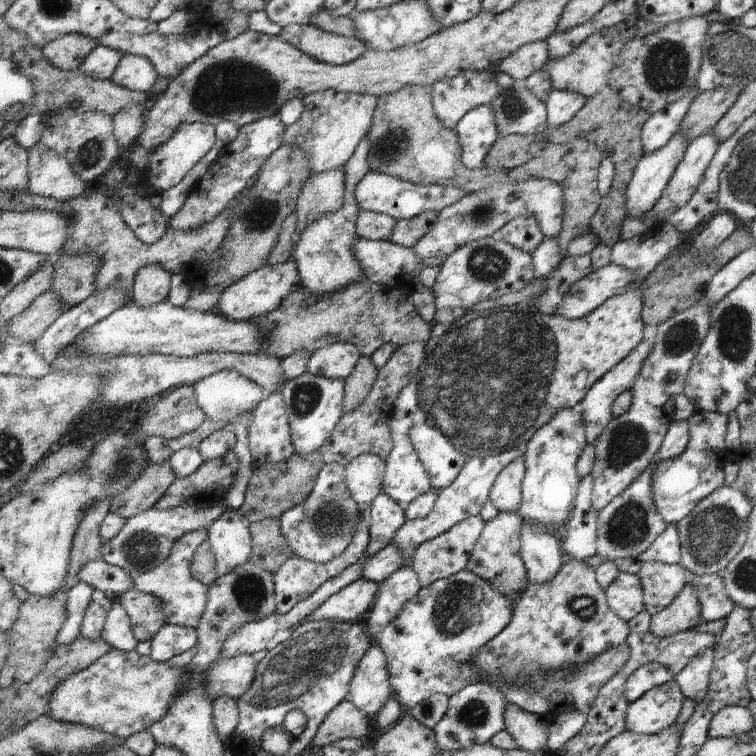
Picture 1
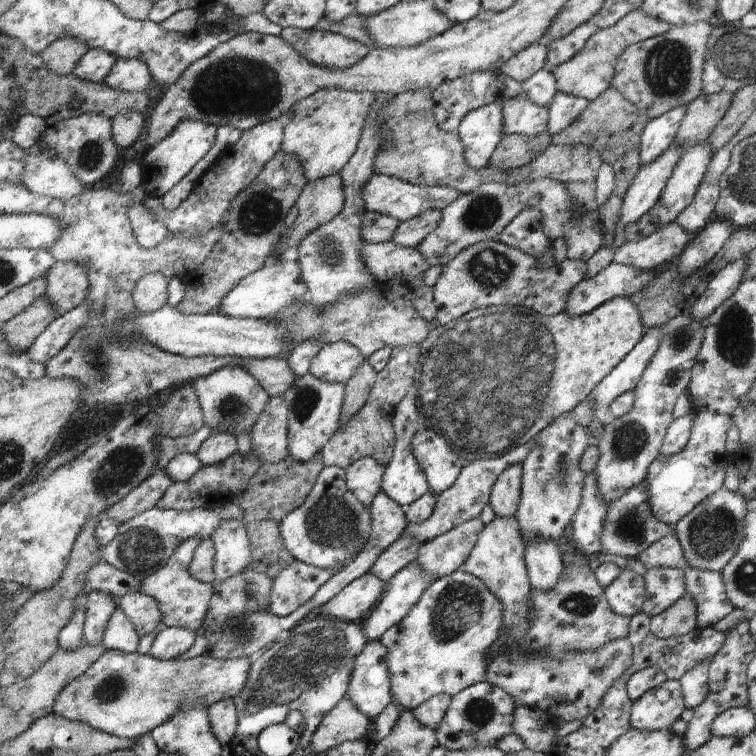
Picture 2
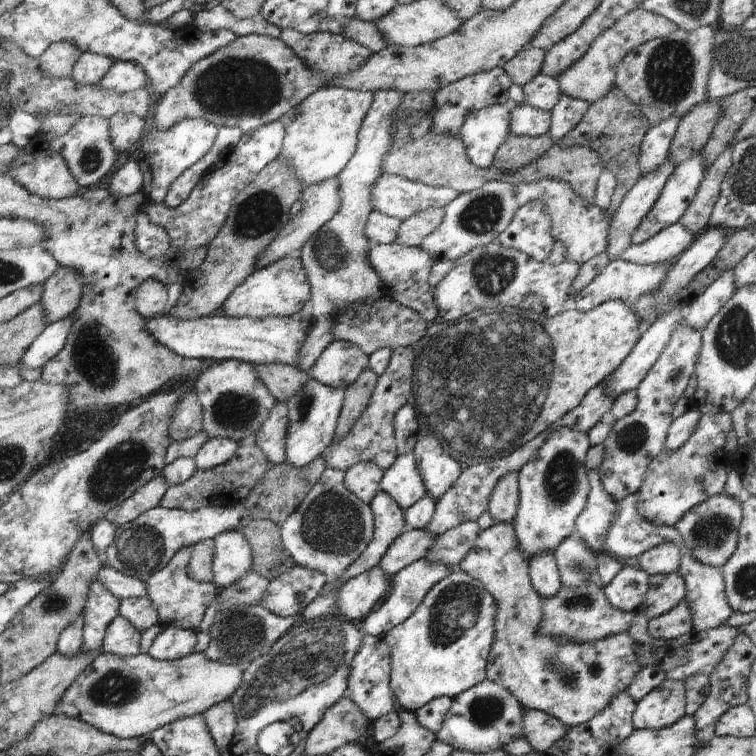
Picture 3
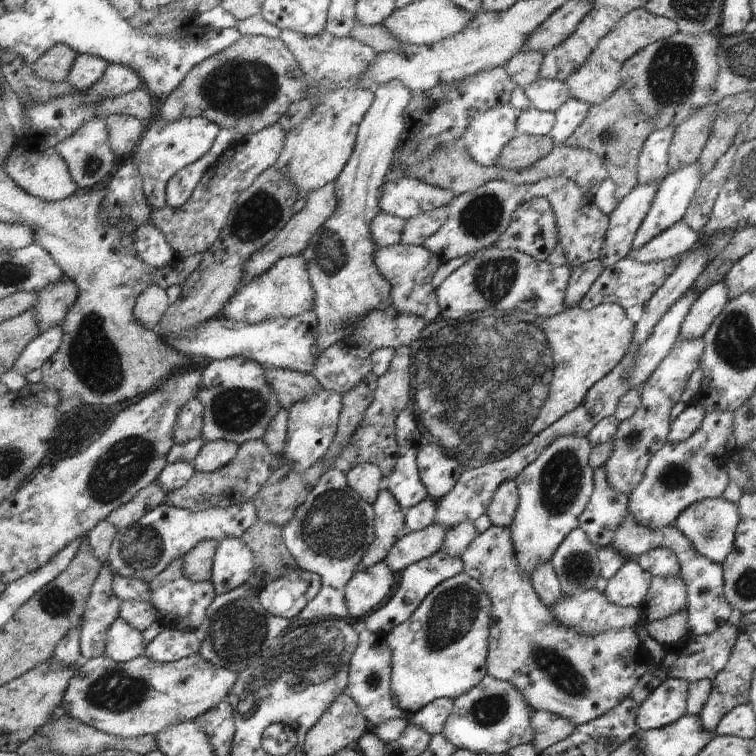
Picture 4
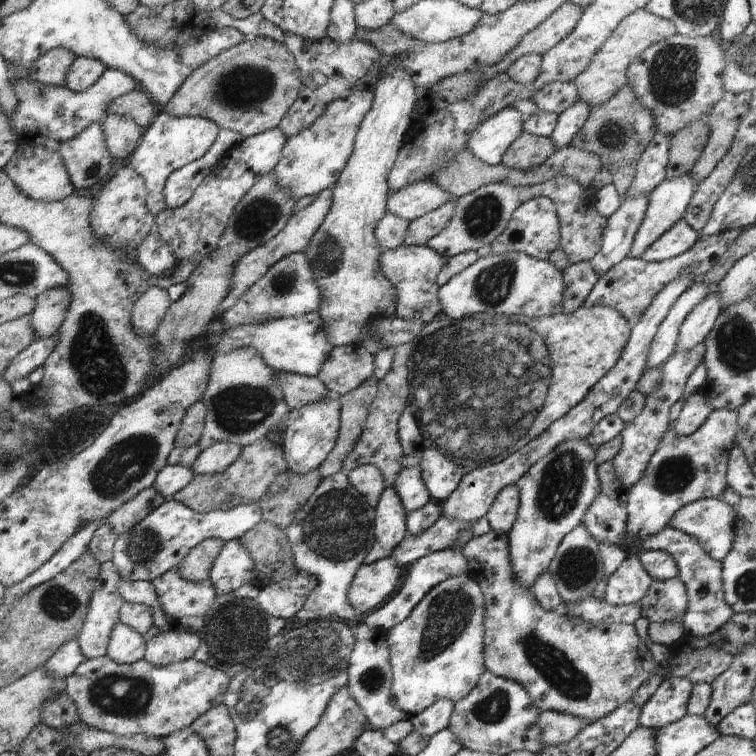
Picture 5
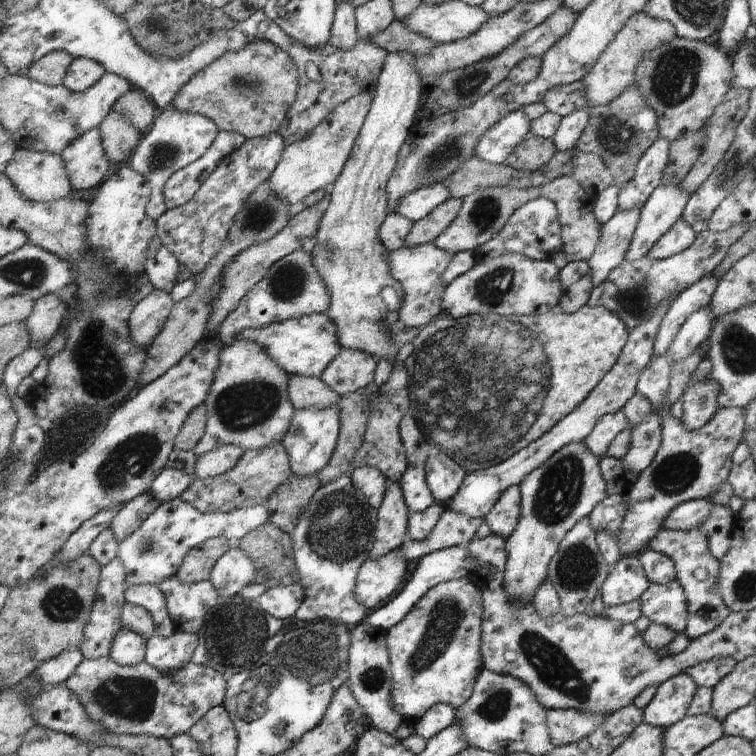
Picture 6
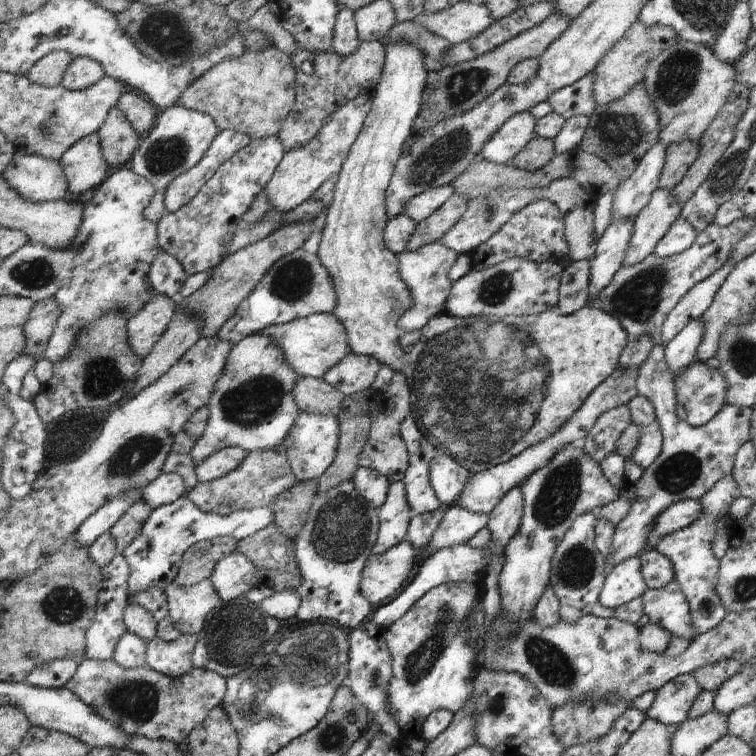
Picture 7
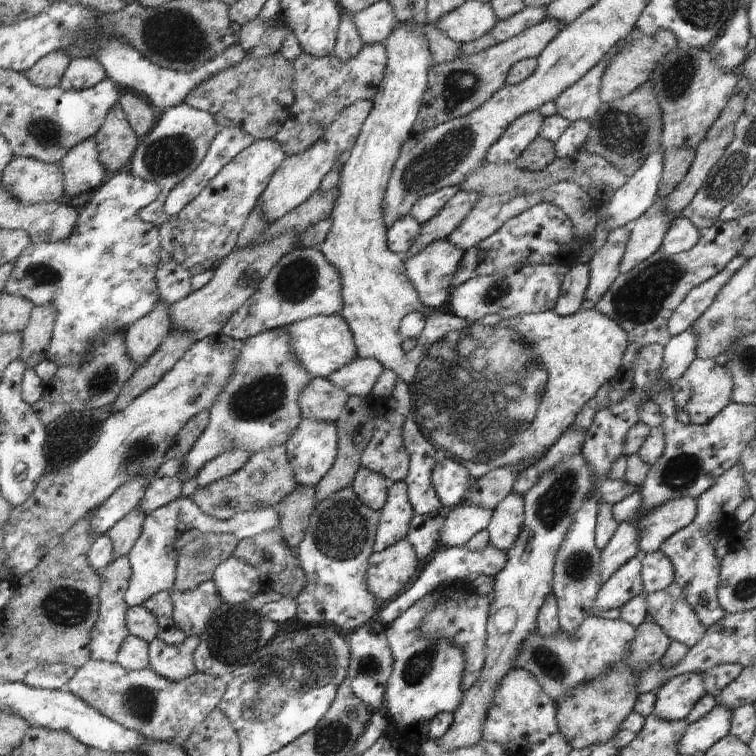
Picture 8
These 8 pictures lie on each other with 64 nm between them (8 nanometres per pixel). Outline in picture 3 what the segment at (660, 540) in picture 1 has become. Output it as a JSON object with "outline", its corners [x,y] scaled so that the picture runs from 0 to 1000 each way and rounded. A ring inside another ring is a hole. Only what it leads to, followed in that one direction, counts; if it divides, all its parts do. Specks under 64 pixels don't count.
{"outline":[[[872,720],[841,735],[845,751],[856,761],[885,759],[896,757],[899,743],[899,730],[888,720]]]}

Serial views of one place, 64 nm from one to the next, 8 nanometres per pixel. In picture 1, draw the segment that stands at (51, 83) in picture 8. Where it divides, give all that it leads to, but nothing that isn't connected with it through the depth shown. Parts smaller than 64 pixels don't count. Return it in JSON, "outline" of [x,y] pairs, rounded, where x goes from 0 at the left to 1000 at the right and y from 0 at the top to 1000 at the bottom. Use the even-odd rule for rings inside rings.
{"outline":[[[93,44],[60,58],[53,69],[69,87],[83,94],[97,94],[128,61],[130,57],[124,52],[106,44]]]}

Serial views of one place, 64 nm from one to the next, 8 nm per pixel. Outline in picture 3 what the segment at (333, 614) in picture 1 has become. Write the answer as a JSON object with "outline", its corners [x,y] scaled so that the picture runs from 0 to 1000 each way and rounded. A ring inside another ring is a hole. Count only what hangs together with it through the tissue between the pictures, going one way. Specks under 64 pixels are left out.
{"outline":[[[500,747],[451,774],[446,782],[446,807],[451,817],[479,820],[496,806],[513,783],[515,765]]]}

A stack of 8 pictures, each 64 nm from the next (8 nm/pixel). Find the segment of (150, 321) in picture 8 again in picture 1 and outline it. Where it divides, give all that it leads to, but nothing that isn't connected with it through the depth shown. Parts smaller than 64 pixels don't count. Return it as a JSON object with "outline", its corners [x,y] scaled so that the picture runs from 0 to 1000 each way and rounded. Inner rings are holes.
{"outline":[[[189,351],[175,369],[173,399],[184,406],[197,406],[220,398],[225,365],[210,351]]]}

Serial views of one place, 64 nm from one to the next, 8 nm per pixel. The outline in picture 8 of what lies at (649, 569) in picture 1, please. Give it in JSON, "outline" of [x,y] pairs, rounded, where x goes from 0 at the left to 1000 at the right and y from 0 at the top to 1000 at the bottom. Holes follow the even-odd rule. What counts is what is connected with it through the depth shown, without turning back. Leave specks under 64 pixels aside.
{"outline":[[[889,771],[870,783],[853,786],[854,812],[869,825],[886,848],[917,856],[931,839],[927,825],[917,813],[902,782]]]}

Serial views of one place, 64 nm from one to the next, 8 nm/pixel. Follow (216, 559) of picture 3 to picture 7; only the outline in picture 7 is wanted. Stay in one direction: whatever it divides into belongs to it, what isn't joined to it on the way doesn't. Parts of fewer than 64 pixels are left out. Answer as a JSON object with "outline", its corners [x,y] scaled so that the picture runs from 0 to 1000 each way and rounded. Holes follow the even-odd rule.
{"outline":[[[313,729],[288,741],[276,766],[291,794],[300,796],[323,794],[327,780],[345,770],[335,746]]]}

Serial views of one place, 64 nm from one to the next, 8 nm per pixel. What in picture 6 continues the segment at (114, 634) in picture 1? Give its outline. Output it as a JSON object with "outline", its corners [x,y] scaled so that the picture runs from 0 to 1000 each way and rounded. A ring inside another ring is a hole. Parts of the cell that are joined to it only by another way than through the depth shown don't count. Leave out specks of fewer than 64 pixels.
{"outline":[[[160,829],[147,847],[144,870],[160,881],[179,881],[190,874],[193,844]]]}

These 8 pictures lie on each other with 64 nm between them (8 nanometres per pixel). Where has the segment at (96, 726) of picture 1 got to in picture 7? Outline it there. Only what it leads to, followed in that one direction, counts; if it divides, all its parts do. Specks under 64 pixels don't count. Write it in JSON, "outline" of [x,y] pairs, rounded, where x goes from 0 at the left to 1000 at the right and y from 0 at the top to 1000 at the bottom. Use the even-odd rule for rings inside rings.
{"outline":[[[107,872],[99,892],[85,909],[115,931],[128,947],[165,971],[210,978],[231,985],[245,983],[250,967],[261,960],[280,937],[292,931],[299,914],[299,898],[266,884],[255,884],[237,894],[224,897],[194,880],[164,885],[149,873]]]}

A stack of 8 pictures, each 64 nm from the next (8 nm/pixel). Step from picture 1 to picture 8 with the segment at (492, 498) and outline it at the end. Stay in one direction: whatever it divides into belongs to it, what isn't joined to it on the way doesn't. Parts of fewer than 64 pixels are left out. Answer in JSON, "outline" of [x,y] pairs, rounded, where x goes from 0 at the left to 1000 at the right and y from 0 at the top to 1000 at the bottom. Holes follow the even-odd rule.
{"outline":[[[680,652],[671,653],[652,672],[647,692],[643,697],[646,721],[656,728],[671,729],[681,716],[692,687],[690,656]]]}

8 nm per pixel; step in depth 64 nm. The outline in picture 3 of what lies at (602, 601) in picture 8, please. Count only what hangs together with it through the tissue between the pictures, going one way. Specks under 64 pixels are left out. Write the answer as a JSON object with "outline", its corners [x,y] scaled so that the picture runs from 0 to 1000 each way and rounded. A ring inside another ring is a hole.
{"outline":[[[823,749],[811,767],[796,778],[798,786],[811,804],[821,810],[841,808],[856,783],[856,763],[845,751]]]}

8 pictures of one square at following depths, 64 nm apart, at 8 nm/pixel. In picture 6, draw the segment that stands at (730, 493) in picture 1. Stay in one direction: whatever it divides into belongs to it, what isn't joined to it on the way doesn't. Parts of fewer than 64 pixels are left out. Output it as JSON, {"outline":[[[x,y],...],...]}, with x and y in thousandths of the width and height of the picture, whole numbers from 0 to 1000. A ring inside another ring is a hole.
{"outline":[[[935,660],[896,667],[877,685],[874,700],[889,702],[922,701],[933,706],[935,725],[950,742],[964,728],[971,683],[963,669],[948,669]]]}

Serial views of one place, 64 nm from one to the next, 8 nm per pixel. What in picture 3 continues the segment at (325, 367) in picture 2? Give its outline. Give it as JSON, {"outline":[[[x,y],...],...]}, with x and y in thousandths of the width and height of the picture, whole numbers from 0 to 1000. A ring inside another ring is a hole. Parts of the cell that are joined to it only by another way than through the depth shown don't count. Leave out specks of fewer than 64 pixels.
{"outline":[[[438,451],[407,487],[406,495],[435,513],[455,516],[483,488],[488,488],[487,470],[462,452]]]}

